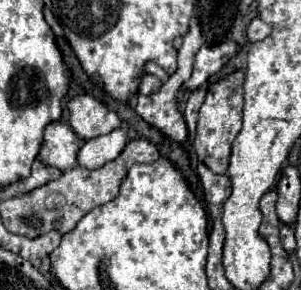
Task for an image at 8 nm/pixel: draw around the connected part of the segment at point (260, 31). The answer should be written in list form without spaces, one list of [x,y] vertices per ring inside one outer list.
[[[256,17],[256,19],[252,19],[252,23],[248,25],[246,35],[248,35],[248,41],[250,41],[250,43],[262,41],[266,35],[270,35],[270,27],[268,27],[266,23],[262,23],[262,19]]]

